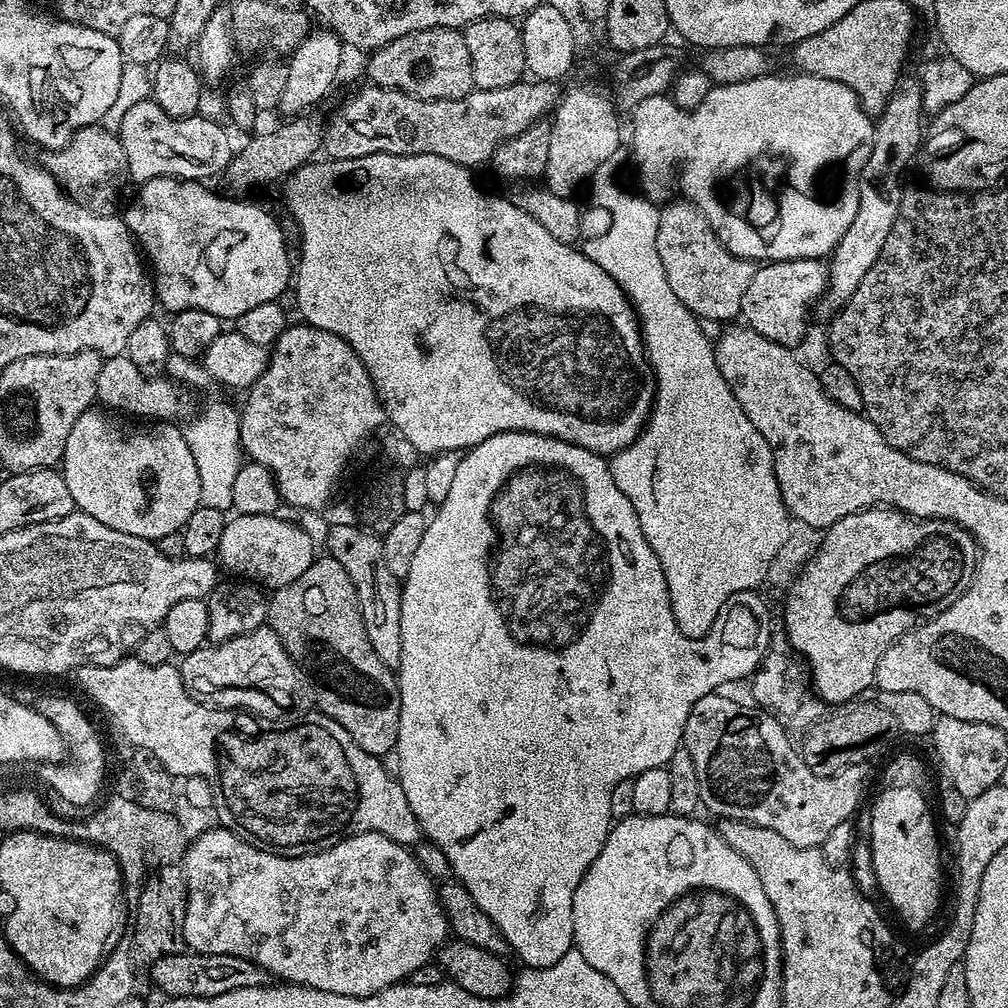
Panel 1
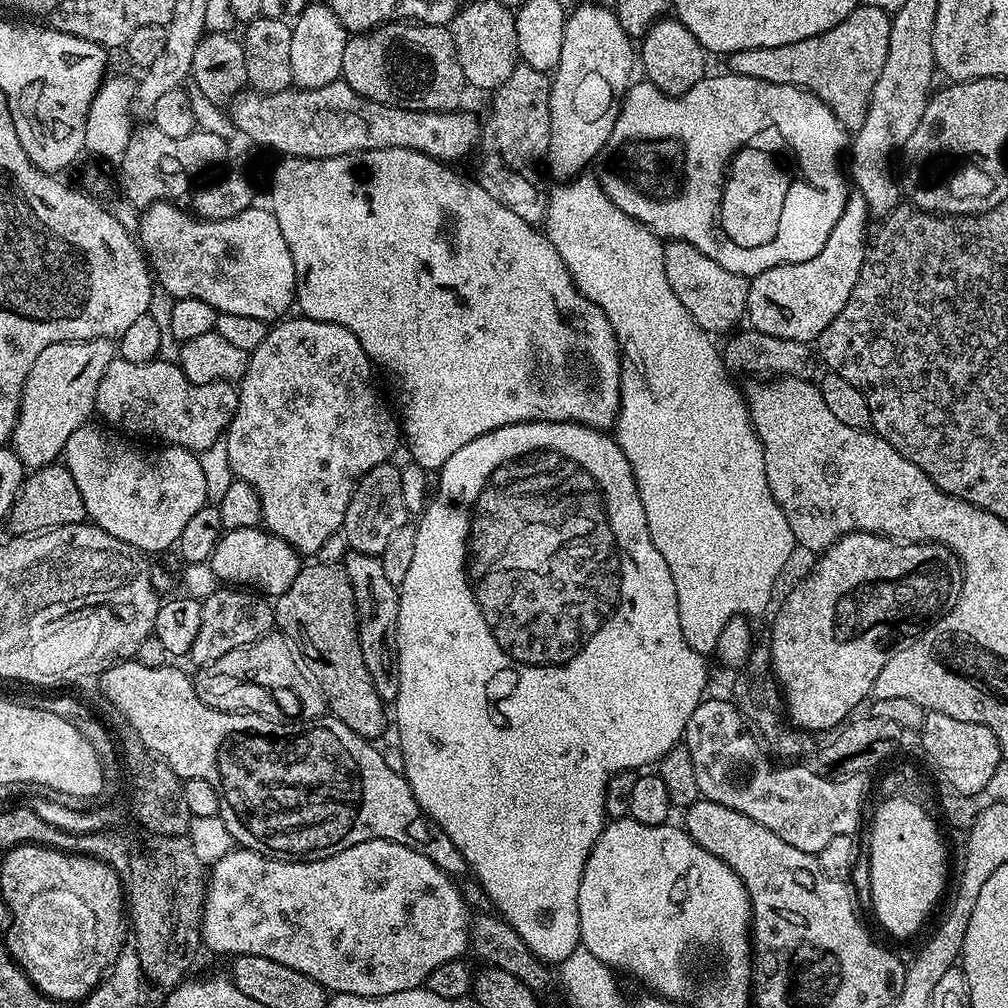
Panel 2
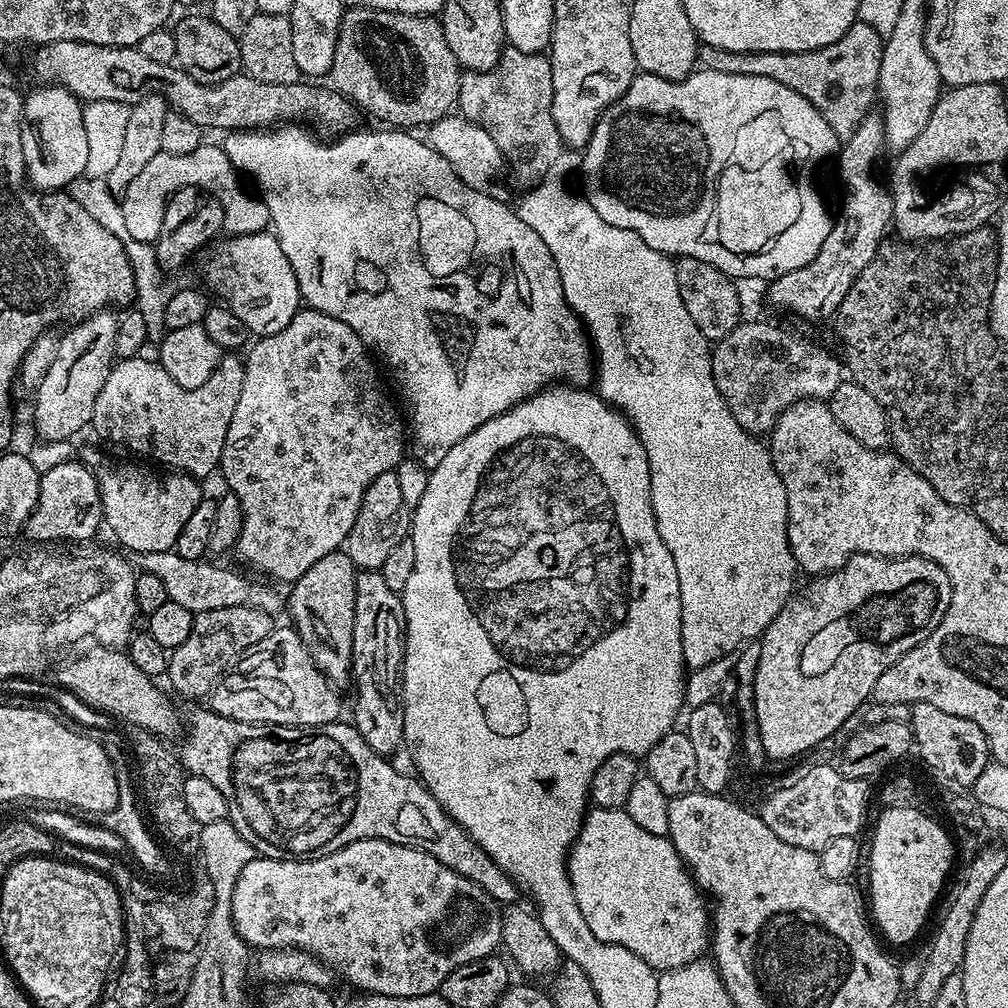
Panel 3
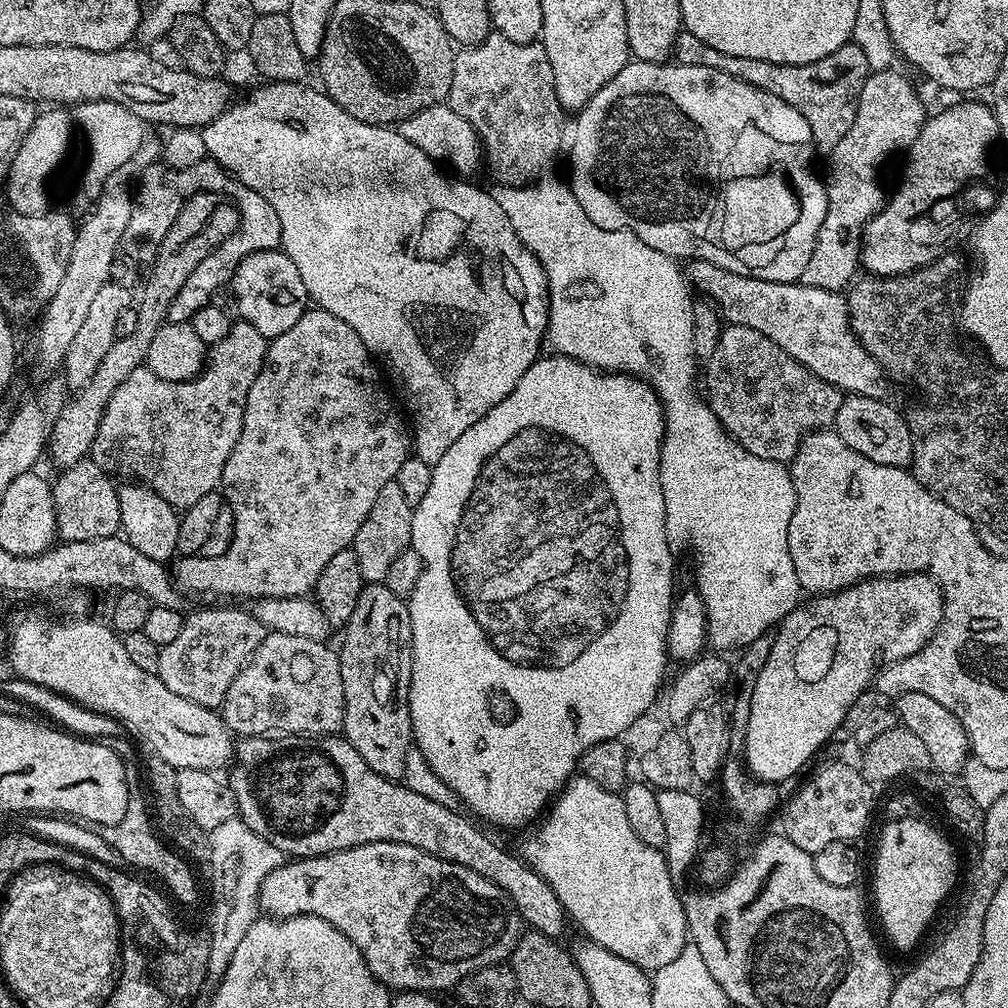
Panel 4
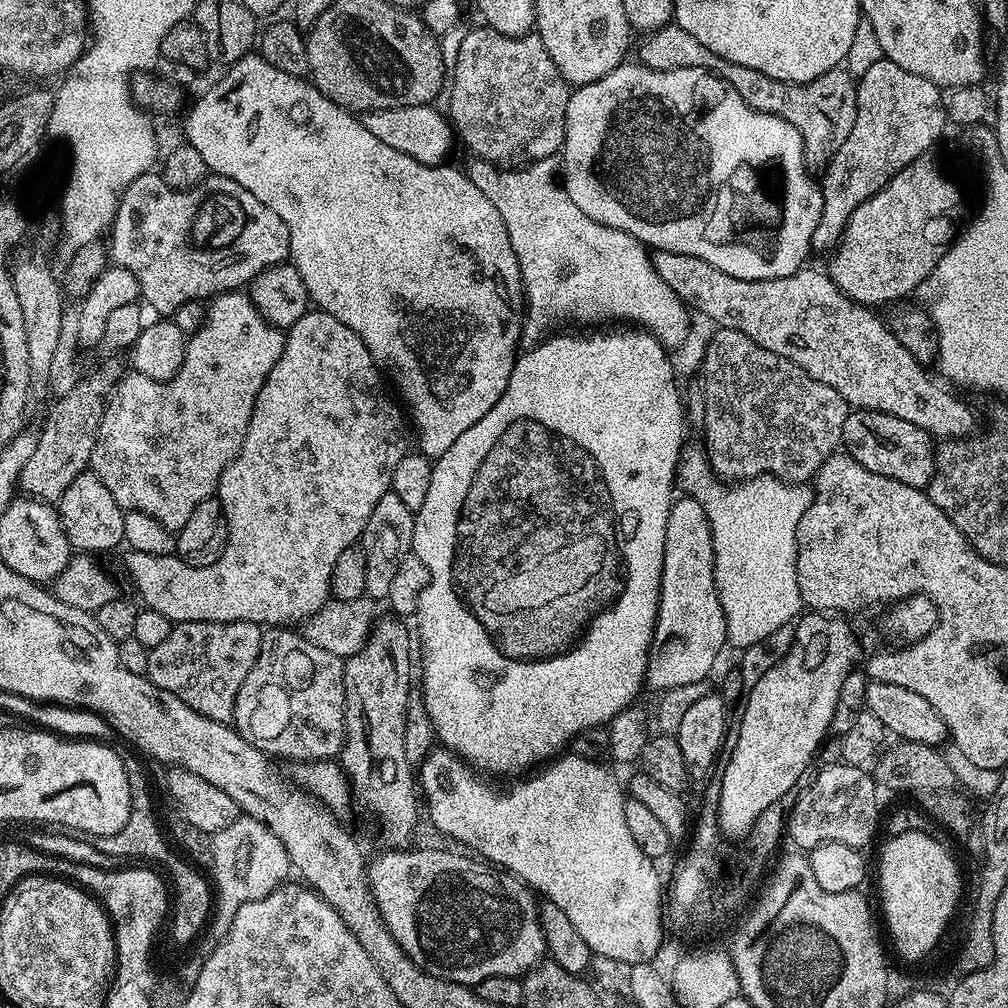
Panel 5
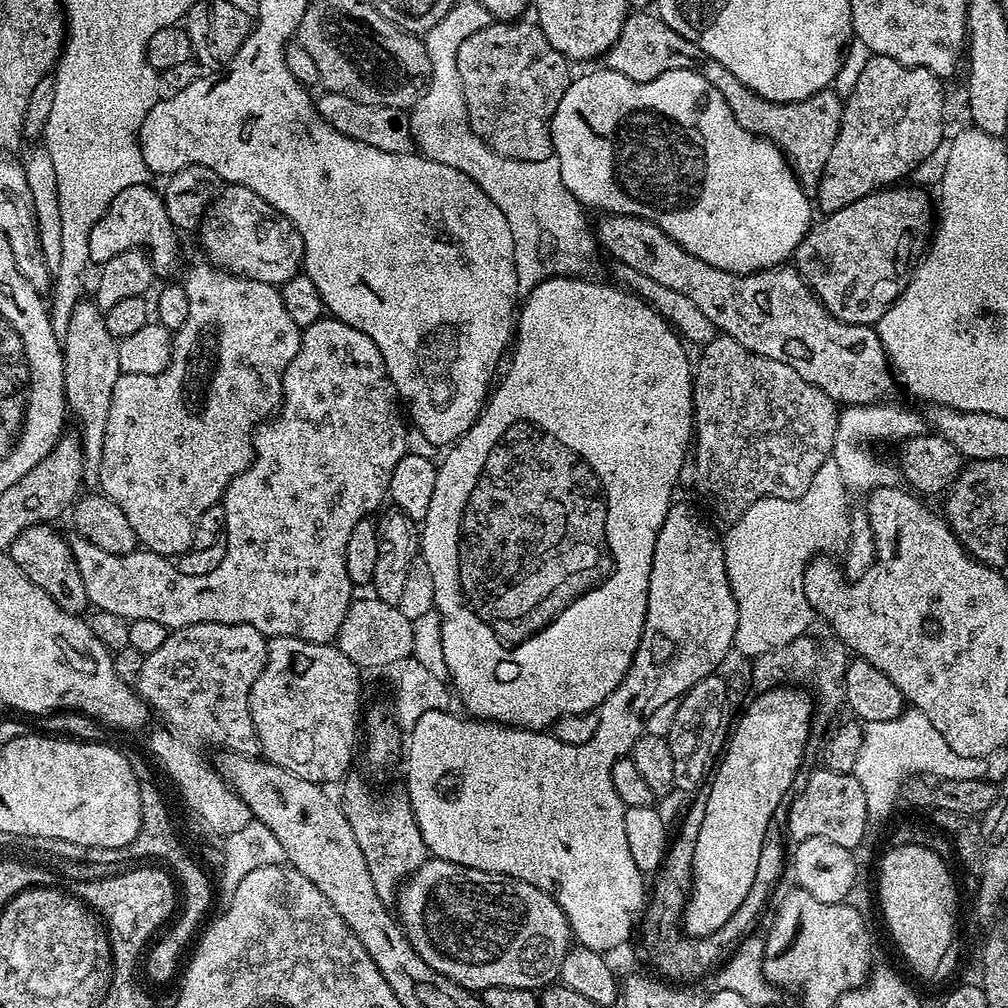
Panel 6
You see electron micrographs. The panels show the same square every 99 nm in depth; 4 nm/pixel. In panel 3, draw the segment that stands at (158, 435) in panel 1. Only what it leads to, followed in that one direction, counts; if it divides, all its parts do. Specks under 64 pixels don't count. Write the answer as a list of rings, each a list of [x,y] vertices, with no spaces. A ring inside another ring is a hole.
[[[96,452],[86,457],[86,463],[96,475],[98,490],[102,498],[104,511],[104,524],[109,528],[130,551],[135,554],[146,552],[166,552],[175,549],[178,534],[182,534],[182,526],[190,514],[199,506],[202,499],[200,493],[201,481],[195,476],[187,474],[164,474],[168,476],[156,477],[154,473],[144,473],[142,469],[135,468],[132,464],[111,464],[108,460],[100,460]]]

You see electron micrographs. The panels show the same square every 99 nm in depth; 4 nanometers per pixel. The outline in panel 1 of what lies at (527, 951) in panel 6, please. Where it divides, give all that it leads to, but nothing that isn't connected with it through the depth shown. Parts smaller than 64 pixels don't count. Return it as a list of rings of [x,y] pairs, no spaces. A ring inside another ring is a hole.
[[[213,826],[206,834],[191,841],[184,850],[184,881],[188,891],[186,914],[184,915],[184,943],[191,951],[201,955],[222,954],[234,958],[244,958],[265,968],[269,977],[284,984],[298,984],[314,990],[326,990],[339,996],[373,996],[384,988],[407,981],[423,964],[429,963],[449,939],[450,929],[444,907],[440,904],[437,885],[423,872],[407,847],[394,842],[380,832],[363,832],[357,836],[337,839],[334,846],[321,852],[311,852],[308,856],[279,856],[266,850],[250,846],[230,829]]]

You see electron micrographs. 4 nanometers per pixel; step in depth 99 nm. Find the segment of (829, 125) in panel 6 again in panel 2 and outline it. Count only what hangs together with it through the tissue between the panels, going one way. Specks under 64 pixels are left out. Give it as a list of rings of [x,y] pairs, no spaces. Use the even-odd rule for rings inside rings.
[[[864,2],[849,16],[842,18],[842,22],[838,22],[838,26],[830,26],[830,30],[826,30],[814,38],[802,38],[802,42],[786,42],[786,46],[758,46],[750,50],[727,53],[727,71],[734,76],[758,78],[762,82],[806,88],[822,102],[826,102],[826,106],[830,106],[834,118],[838,118],[845,133],[854,134],[858,130],[862,130],[862,122],[866,122],[874,82],[878,82],[878,74],[882,74],[882,66],[886,62],[886,54],[890,50],[891,25],[892,17],[889,13]]]

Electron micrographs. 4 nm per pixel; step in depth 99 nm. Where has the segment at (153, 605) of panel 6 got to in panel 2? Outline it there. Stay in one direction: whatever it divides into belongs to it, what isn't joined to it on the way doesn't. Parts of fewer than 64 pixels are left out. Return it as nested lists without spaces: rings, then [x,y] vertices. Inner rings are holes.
[[[284,318],[273,323],[266,338],[262,338],[262,343],[250,353],[244,377],[238,382],[238,410],[228,424],[222,443],[228,451],[233,477],[254,486],[254,490],[260,495],[263,527],[272,535],[284,539],[298,553],[306,554],[318,551],[335,532],[337,535],[341,531],[346,508],[357,484],[368,471],[374,469],[374,466],[393,459],[396,447],[401,447],[402,444],[402,428],[397,417],[396,420],[392,417],[391,410],[384,405],[383,398],[376,393],[376,388],[372,385],[372,372],[374,373],[372,359],[366,354],[366,350],[362,350],[362,342],[358,342],[358,338],[354,338],[354,334],[346,330],[346,326],[307,318],[292,319]]]

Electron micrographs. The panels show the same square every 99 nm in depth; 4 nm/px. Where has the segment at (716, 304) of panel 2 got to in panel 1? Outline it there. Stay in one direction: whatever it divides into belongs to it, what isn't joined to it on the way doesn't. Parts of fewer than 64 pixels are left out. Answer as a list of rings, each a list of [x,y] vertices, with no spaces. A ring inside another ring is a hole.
[[[672,200],[661,207],[655,246],[670,290],[695,316],[706,322],[718,322],[739,315],[742,297],[754,278],[757,265],[730,254],[694,205],[685,200]]]

